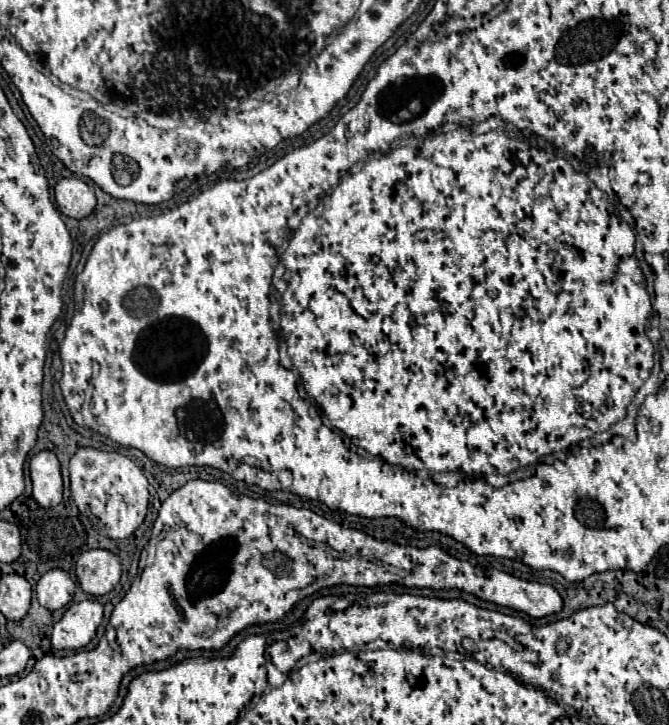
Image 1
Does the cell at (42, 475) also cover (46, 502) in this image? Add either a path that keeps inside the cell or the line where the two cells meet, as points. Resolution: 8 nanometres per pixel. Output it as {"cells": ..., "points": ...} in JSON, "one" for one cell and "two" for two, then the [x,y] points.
{"cells":"one","points":[[45,500]]}

